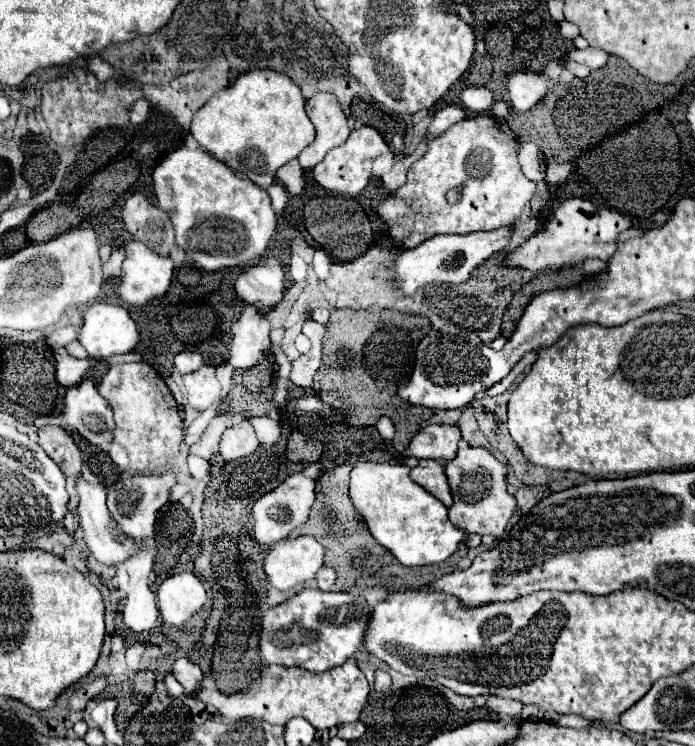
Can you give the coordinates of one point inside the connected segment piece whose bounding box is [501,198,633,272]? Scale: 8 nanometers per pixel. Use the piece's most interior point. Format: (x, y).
(579, 230)

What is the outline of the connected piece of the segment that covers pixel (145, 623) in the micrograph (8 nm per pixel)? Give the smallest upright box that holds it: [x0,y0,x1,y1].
[117,542,159,632]

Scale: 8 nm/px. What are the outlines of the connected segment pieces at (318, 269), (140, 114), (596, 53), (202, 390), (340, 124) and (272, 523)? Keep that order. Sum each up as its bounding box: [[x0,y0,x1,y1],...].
[[313,250,329,280],[129,100,151,125],[569,48,609,70],[183,366,219,412],[299,92,349,170],[253,472,315,546]]

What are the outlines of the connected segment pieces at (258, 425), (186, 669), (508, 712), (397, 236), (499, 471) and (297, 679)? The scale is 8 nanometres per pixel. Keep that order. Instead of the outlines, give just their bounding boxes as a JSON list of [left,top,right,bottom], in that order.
[[248,416,281,445],[173,658,203,696],[487,696,523,716],[377,116,535,248],[445,446,515,536],[199,658,369,730]]

